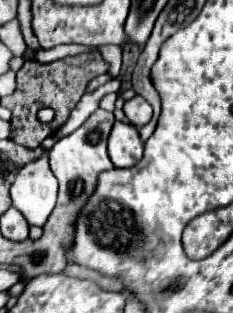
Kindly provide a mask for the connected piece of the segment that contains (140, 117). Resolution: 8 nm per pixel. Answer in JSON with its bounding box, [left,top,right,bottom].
[124,95,152,129]

